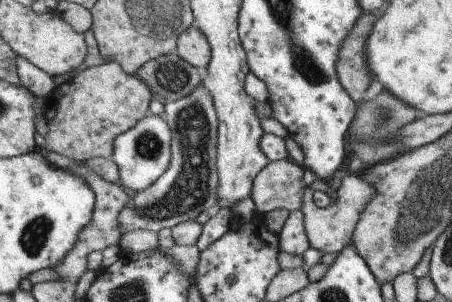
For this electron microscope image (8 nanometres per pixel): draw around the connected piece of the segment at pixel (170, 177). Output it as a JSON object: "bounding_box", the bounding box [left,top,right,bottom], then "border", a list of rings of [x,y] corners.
{"bounding_box":[120,83,219,232],"border":[[[204,83],[181,100],[165,102],[164,117],[174,133],[171,165],[150,188],[136,193],[120,214],[124,232],[134,229],[162,231],[162,227],[194,220],[200,213],[212,213],[219,205],[219,121],[212,94]]]}

